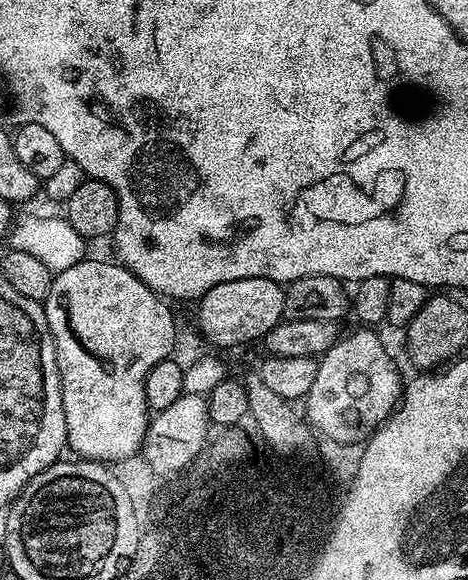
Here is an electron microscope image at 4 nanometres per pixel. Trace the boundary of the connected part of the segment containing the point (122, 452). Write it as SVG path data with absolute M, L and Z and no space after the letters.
M112 262L65 265L53 277L48 298L42 303L52 338L56 341L60 391L68 433L67 449L73 450L76 453L73 455L81 459L101 464L132 460L135 454L137 457L141 453L150 421L144 381L154 364L171 355L178 329L178 323L172 319L172 310L168 307L171 305L161 295L155 294L141 278L134 277L127 266Z

